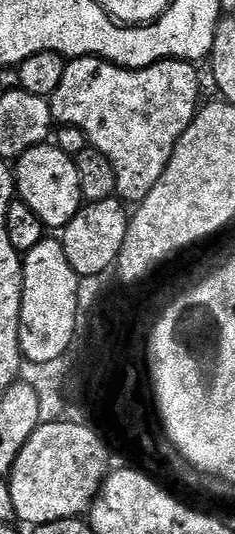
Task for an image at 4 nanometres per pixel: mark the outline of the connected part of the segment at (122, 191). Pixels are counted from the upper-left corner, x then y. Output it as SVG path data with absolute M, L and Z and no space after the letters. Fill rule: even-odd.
M77 56L67 60L61 86L51 97L51 119L60 125L71 125L84 132L90 147L97 149L113 166L118 199L138 205L165 174L165 166L187 127L200 107L199 72L189 60L158 60L147 68L121 68L98 56Z

